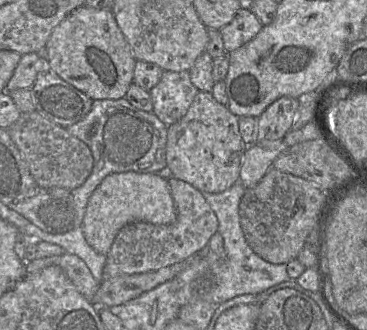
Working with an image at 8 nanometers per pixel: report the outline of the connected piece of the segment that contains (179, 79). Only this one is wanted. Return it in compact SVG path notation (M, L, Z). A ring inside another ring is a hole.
M164 70L159 82L149 90L152 112L166 125L171 125L182 118L196 96L198 89L192 84L189 71Z

